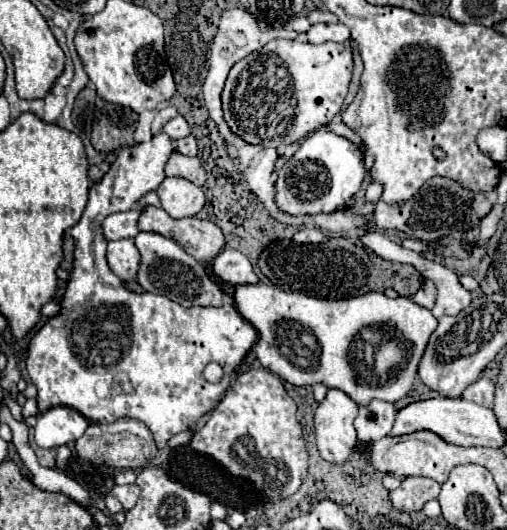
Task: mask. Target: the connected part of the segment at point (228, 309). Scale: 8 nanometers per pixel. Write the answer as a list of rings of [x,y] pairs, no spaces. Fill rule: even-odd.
[[[163,132],[153,136],[149,142],[121,148],[107,174],[89,188],[89,204],[81,220],[65,230],[65,236],[73,238],[75,242],[75,254],[73,268],[69,270],[67,288],[59,302],[61,312],[51,316],[31,338],[25,358],[27,376],[37,388],[35,400],[41,414],[53,406],[67,406],[97,424],[109,424],[119,418],[135,418],[151,430],[157,448],[165,448],[171,436],[193,428],[207,412],[211,412],[219,404],[231,384],[235,370],[239,368],[251,346],[257,342],[255,328],[237,312],[233,304],[221,304],[219,308],[183,308],[181,304],[161,294],[137,294],[127,290],[107,264],[107,242],[103,240],[103,236],[99,236],[99,226],[103,218],[115,212],[131,210],[131,206],[135,206],[135,202],[143,194],[157,190],[157,186],[165,180],[163,168],[173,150],[173,140]],[[209,362],[219,362],[225,370],[225,376],[219,384],[209,384],[203,378],[203,368]]]

